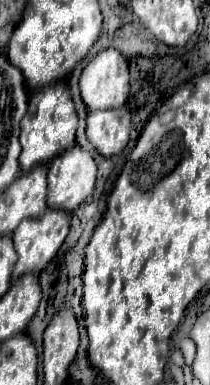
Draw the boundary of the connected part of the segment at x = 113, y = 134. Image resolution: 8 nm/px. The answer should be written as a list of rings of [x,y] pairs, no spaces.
[[[120,108],[120,112],[92,112],[92,114],[88,114],[86,122],[88,122],[86,136],[92,142],[92,146],[96,148],[96,152],[102,154],[104,158],[120,154],[128,146],[128,142],[130,142],[130,112],[128,112],[128,108]]]

